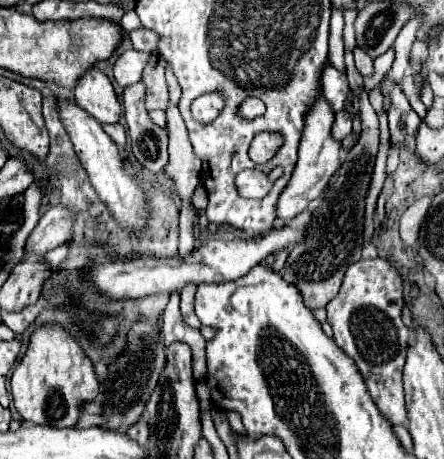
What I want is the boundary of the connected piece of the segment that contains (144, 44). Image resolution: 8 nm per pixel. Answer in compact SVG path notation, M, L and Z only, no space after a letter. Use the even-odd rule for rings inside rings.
M138 28L128 32L128 38L132 40L135 50L142 52L154 52L158 48L158 34L148 30L148 28Z

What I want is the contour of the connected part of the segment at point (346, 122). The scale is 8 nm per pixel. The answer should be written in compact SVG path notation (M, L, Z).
M342 110L336 114L336 124L334 124L334 136L336 140L342 140L344 136L348 136L352 132L352 116Z

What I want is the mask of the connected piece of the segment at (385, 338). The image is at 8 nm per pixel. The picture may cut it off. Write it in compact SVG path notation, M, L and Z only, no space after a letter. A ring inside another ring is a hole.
M384 258L354 262L346 270L338 296L334 296L326 306L336 344L356 360L372 400L390 424L402 424L402 420L408 420L402 390L402 368L410 330L402 322L402 306L402 278Z

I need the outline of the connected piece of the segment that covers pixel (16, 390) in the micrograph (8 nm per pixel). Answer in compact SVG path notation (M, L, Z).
M50 324L36 328L22 362L12 374L12 396L20 418L52 428L76 426L82 404L92 402L98 396L98 388L94 366L78 342L62 326Z

